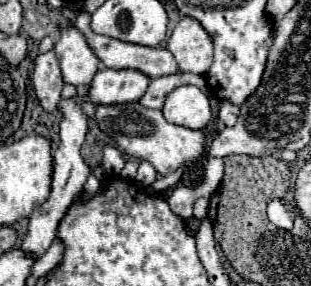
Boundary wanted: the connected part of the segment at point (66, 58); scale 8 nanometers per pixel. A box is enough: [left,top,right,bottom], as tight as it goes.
[55,24,99,84]

